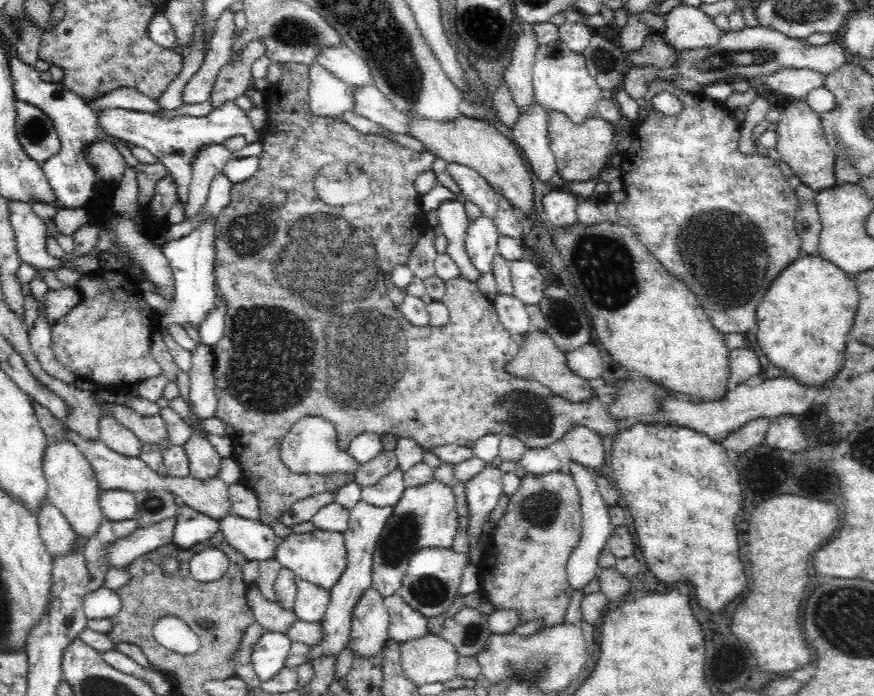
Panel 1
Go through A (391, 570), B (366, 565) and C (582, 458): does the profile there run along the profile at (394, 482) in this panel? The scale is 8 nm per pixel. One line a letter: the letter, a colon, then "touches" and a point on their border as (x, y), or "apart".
A: touches (399, 498)
B: touches (375, 505)
C: apart

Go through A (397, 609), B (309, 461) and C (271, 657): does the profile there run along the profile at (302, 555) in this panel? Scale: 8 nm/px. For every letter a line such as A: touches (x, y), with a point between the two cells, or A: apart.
A: apart
B: apart
C: apart

